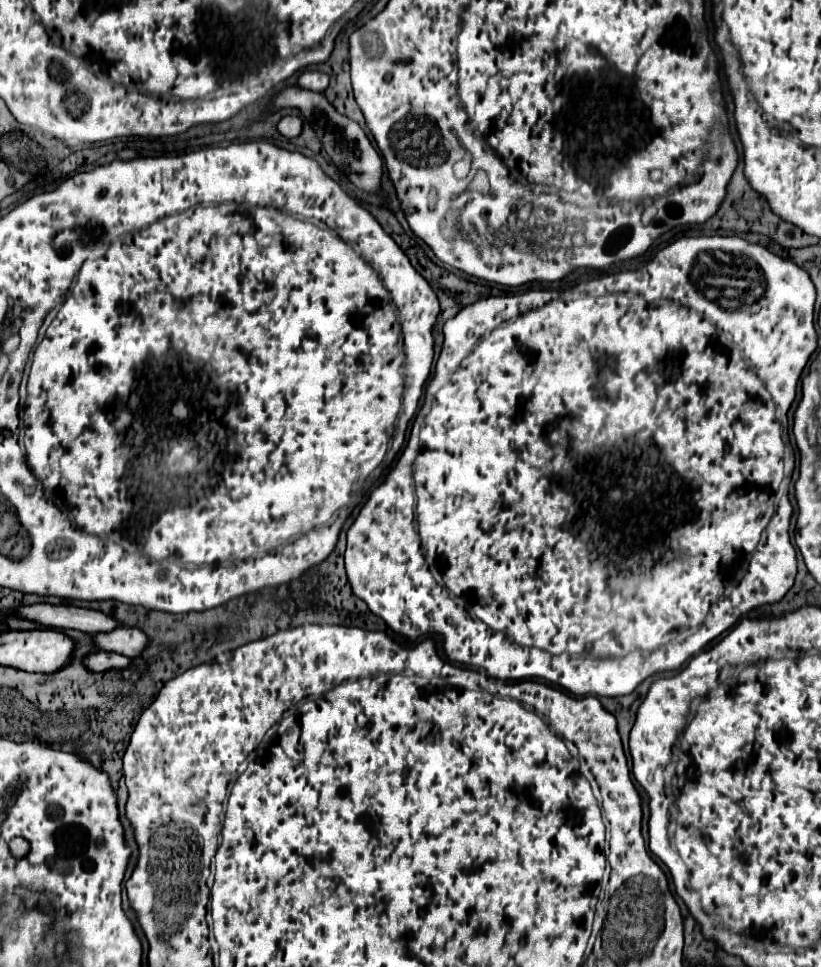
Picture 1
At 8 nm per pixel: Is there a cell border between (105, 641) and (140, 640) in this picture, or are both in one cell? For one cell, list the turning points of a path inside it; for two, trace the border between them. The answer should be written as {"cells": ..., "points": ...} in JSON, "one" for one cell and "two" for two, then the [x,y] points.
{"cells":"one","points":[[106,642]]}

